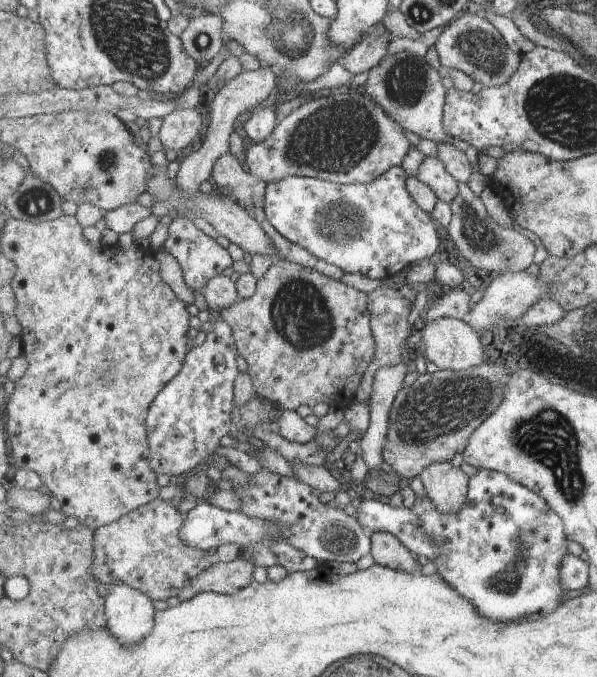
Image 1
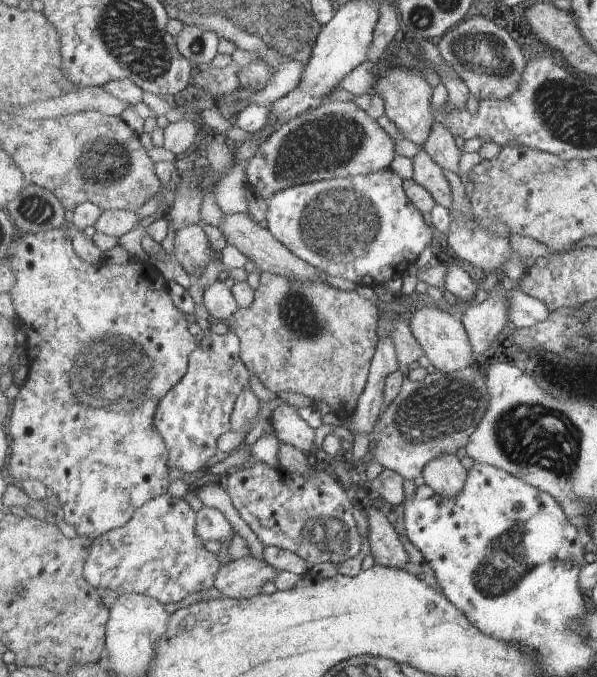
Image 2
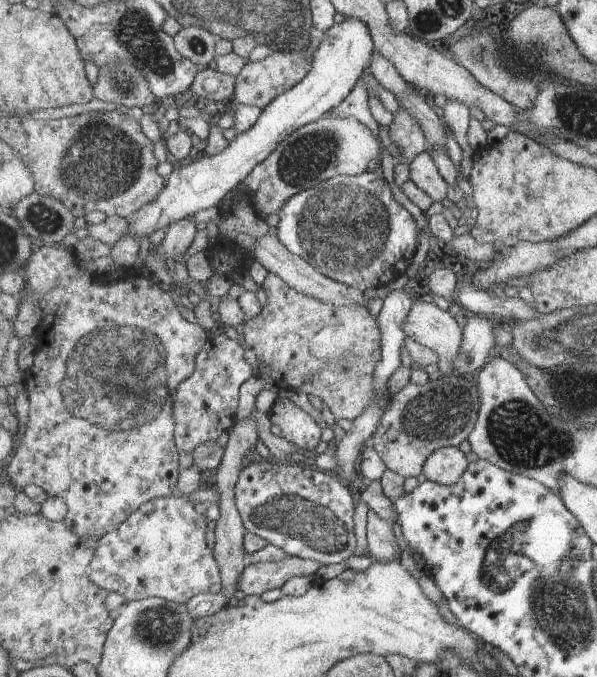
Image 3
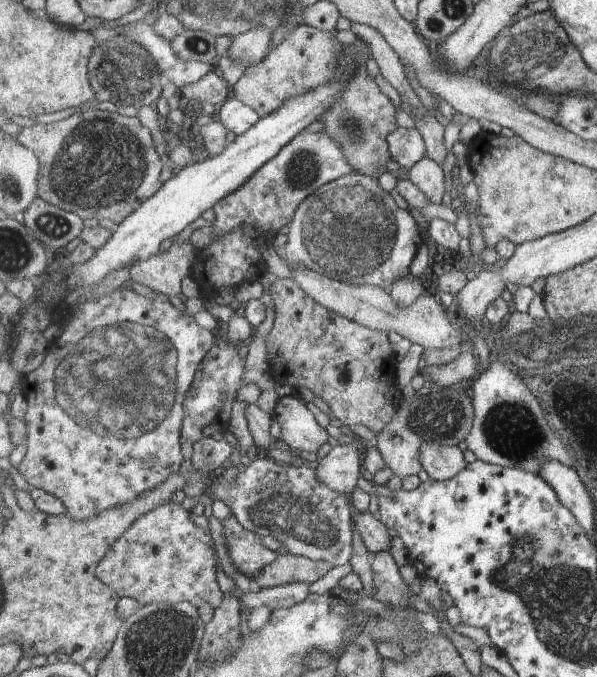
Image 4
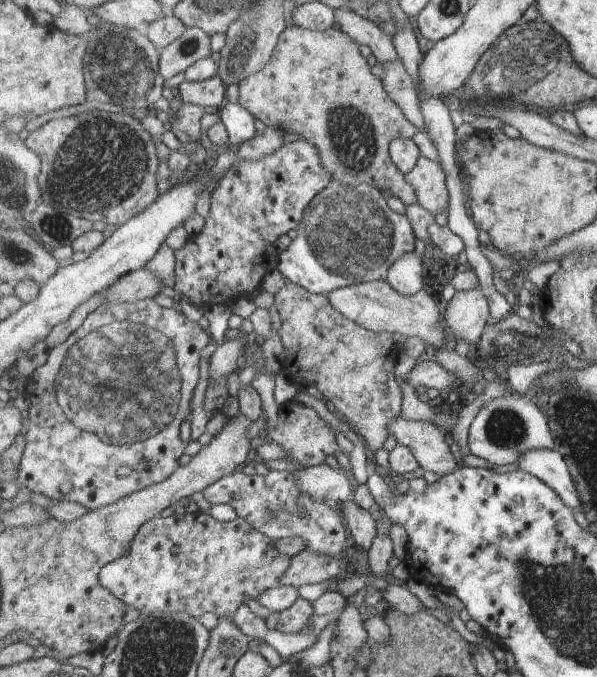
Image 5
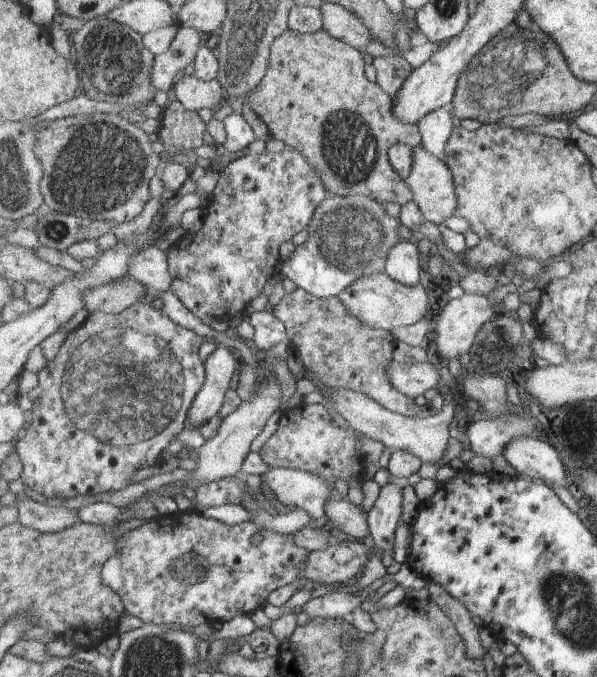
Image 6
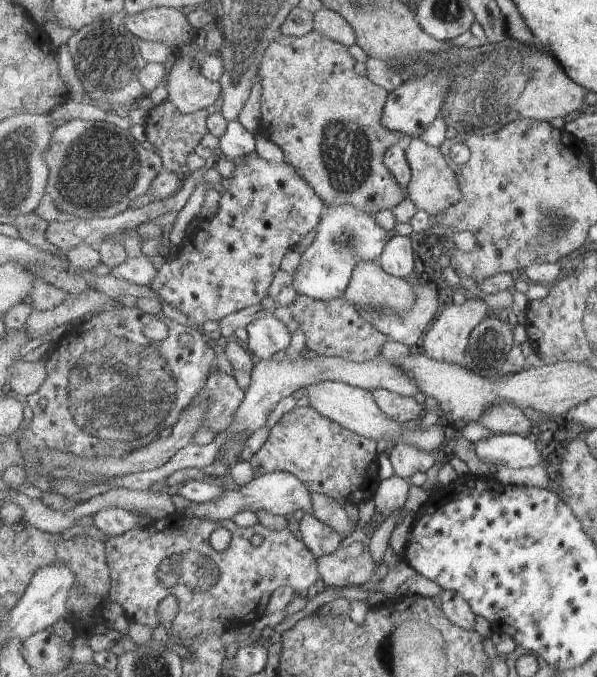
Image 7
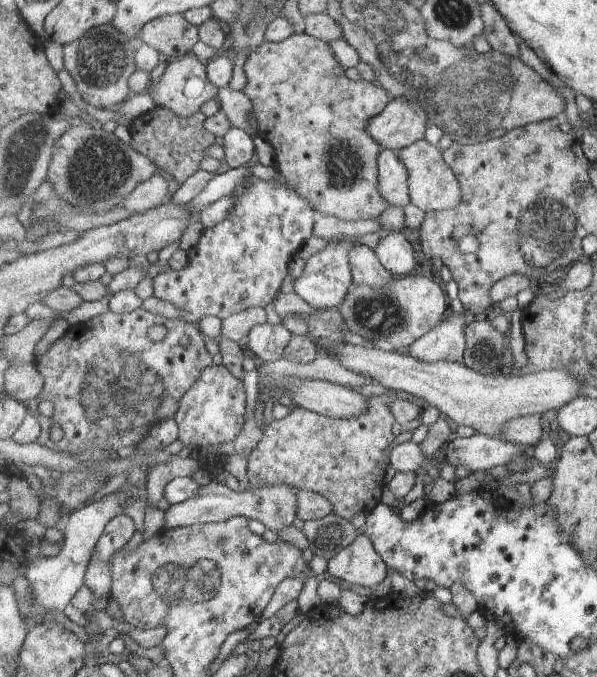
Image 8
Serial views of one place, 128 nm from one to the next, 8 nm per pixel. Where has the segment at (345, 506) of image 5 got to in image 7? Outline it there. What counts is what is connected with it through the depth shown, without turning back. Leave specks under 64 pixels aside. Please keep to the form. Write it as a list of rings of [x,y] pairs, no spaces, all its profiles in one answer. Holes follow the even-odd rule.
[[[311,492],[311,500],[313,500],[313,514],[321,522],[329,524],[331,528],[342,533],[343,536],[350,534],[357,528],[355,520],[349,516],[349,512],[338,500],[317,492]]]

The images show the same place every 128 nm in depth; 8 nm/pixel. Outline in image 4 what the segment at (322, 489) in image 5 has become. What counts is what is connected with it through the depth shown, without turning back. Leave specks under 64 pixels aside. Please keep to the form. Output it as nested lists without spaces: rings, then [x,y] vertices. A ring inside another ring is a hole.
[[[360,442],[333,447],[315,469],[319,482],[323,482],[331,490],[351,498],[357,488],[359,476],[361,473],[365,473],[363,465],[357,458],[356,449],[363,451]]]

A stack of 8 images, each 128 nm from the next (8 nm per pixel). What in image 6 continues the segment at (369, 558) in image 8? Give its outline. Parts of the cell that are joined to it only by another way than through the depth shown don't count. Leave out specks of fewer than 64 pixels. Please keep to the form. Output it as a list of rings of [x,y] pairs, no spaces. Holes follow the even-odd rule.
[[[360,540],[348,542],[346,547],[331,544],[327,550],[310,551],[302,581],[311,580],[315,586],[345,584],[363,572],[367,564],[367,547]]]

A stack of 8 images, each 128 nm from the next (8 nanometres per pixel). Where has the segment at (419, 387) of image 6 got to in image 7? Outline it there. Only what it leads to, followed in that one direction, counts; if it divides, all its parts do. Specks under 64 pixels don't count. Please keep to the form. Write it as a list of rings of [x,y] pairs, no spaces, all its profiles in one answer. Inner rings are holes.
[[[319,354],[316,358],[311,359],[300,356],[293,360],[289,360],[286,356],[281,360],[260,359],[252,370],[252,380],[246,390],[246,398],[243,399],[241,406],[239,406],[239,412],[235,414],[235,420],[231,424],[231,432],[235,432],[235,435],[224,444],[225,446],[222,446],[223,450],[219,451],[218,460],[228,463],[229,467],[238,462],[239,454],[241,454],[243,444],[245,444],[245,440],[241,438],[243,434],[247,436],[249,432],[255,432],[255,430],[263,428],[267,424],[271,412],[275,410],[278,400],[295,394],[299,388],[318,384],[321,381],[343,381],[372,392],[377,389],[386,389],[405,397],[412,397],[420,392],[419,386],[395,362],[383,356],[372,358],[370,361],[355,361],[353,358]]]

